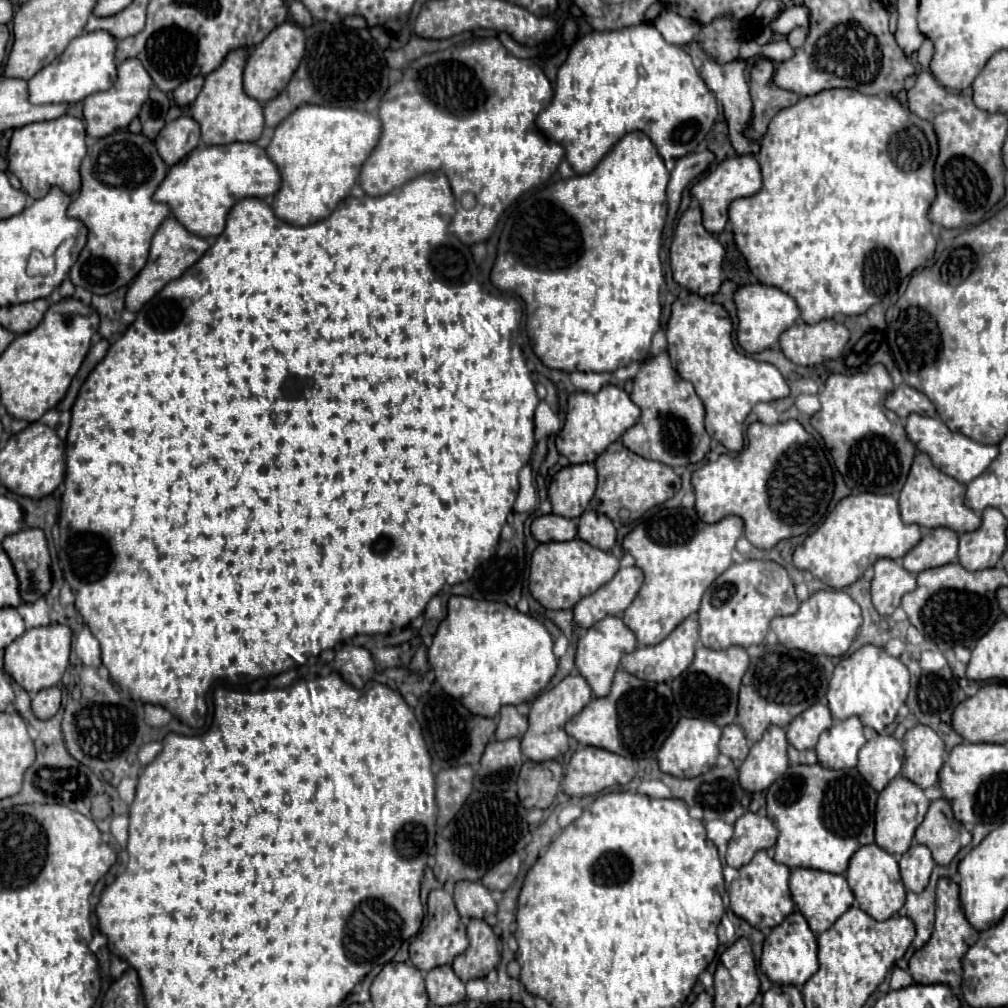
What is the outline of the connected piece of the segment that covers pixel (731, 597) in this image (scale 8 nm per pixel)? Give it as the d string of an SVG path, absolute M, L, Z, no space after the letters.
M744 561L730 565L704 593L698 609L700 641L708 649L728 649L732 645L760 645L770 621L778 615L792 615L800 607L786 569L774 561Z

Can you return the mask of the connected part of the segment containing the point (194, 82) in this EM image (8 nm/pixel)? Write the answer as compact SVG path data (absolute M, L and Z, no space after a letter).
M202 75L184 81L184 83L174 91L174 101L176 101L180 107L190 105L190 103L196 99L196 95L200 93L202 85L204 85L204 77L202 77Z

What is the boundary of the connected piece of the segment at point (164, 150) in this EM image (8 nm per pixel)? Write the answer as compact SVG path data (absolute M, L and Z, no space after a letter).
M178 117L156 137L156 149L168 167L180 163L200 141L200 127L192 117Z

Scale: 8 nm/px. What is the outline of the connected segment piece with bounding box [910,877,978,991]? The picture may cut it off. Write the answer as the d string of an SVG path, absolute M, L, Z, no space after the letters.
M940 879L936 887L936 925L930 941L918 949L912 959L910 959L910 973L912 979L920 985L930 985L930 983L944 983L950 985L954 991L960 989L962 983L962 957L976 943L978 931L966 921L960 901L958 901L958 885L952 879Z

